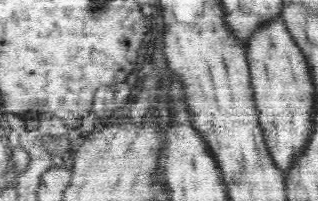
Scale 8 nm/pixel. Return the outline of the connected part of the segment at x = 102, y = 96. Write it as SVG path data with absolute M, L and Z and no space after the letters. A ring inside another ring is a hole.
M114 84L114 86L100 86L96 91L91 111L96 117L96 123L105 120L106 116L116 116L118 108L128 105L128 98L134 90L124 84Z

